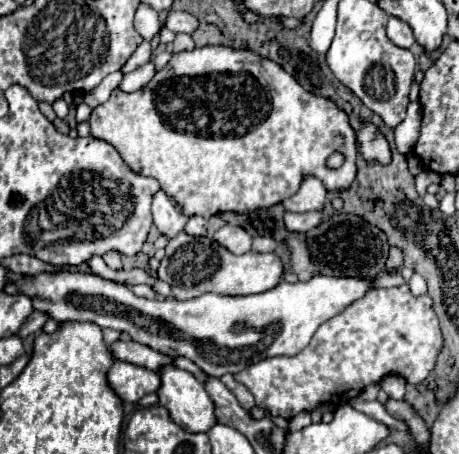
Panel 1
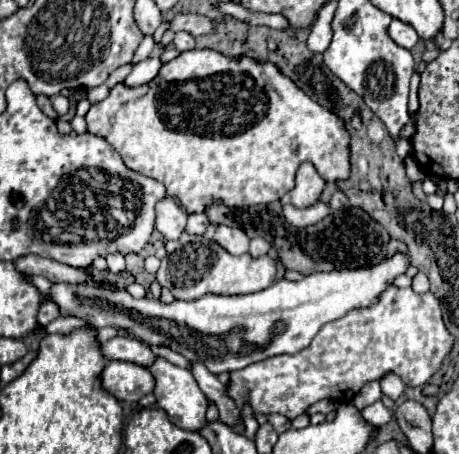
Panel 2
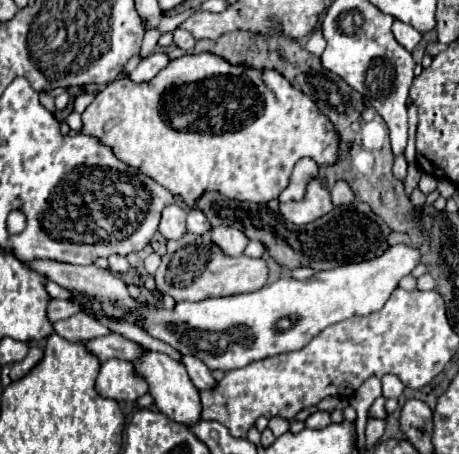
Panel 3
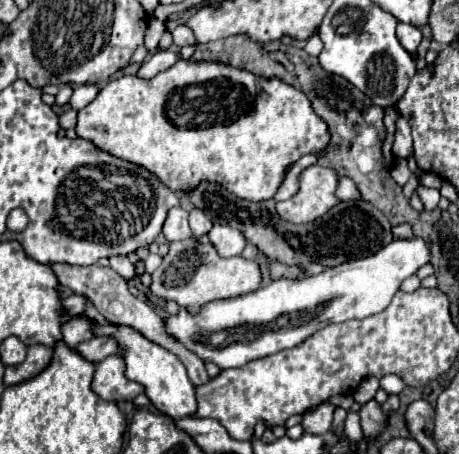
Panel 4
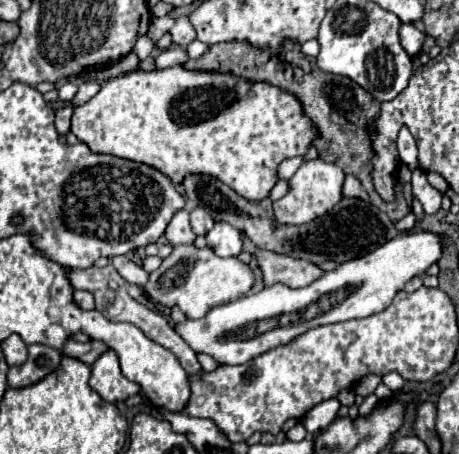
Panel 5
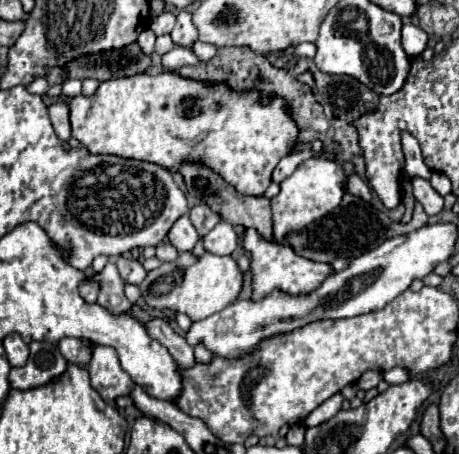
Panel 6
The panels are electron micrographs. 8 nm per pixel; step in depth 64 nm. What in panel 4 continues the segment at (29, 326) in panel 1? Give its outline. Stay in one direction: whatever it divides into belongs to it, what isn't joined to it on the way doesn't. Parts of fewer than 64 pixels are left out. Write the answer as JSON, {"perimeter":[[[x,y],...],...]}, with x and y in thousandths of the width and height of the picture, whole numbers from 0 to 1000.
{"perimeter":[[[157,648],[139,661],[139,678],[161,696],[179,696],[187,687],[187,674],[192,674],[192,656],[174,648]]]}

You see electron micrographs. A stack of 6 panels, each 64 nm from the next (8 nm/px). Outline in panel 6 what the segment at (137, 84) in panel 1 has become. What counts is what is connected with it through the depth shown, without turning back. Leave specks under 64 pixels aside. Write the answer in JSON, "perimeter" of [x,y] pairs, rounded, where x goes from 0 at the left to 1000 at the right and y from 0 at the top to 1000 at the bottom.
{"perimeter":[[[383,101],[379,110],[370,110],[366,119],[353,123],[353,141],[366,154],[383,154],[392,145],[427,145],[440,132],[423,119],[418,106],[401,106],[401,101]]]}

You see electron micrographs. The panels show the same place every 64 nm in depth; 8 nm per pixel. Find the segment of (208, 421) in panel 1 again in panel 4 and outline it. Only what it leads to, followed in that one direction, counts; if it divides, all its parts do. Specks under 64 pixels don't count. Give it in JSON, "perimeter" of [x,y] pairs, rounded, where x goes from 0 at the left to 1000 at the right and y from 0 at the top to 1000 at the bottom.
{"perimeter":[[[200,705],[200,731],[205,740],[240,740],[261,762],[261,780],[275,797],[275,833],[292,837],[314,850],[314,868],[327,877],[327,885],[362,916],[370,921],[401,921],[418,916],[427,907],[427,872],[423,872],[423,846],[410,837],[401,802],[362,767],[349,767],[344,758],[331,758],[322,744],[314,744],[301,727],[288,718],[257,718],[257,714],[214,714]]]}

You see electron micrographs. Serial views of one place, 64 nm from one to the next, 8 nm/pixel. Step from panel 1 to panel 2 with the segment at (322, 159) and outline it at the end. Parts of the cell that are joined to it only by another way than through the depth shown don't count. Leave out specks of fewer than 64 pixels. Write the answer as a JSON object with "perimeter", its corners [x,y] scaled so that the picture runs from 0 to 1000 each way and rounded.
{"perimeter":[[[471,110],[397,115],[388,128],[357,141],[349,150],[344,167],[322,185],[309,185],[309,189],[296,189],[296,194],[279,194],[270,181],[253,185],[227,220],[196,233],[196,242],[187,251],[187,273],[192,273],[192,291],[222,300],[261,339],[261,348],[270,352],[270,361],[283,374],[296,374],[296,379],[305,379],[322,392],[353,401],[362,410],[362,427],[375,432],[375,436],[388,436],[392,449],[405,458],[405,467],[444,467],[449,449],[475,445],[475,441],[484,441],[492,454],[519,454],[519,458],[523,454],[553,454],[553,449],[588,449],[597,441],[610,441],[641,410],[645,370],[658,357],[680,357],[706,396],[749,396],[749,392],[758,392],[758,379],[763,379],[763,366],[758,366],[758,339],[763,339],[758,313],[763,313],[763,304],[758,304],[758,291],[754,291],[745,264],[732,251],[723,251],[706,233],[684,225],[675,211],[667,211],[627,167],[619,167],[593,141],[562,141],[549,128],[536,128],[536,123],[505,132],[505,128],[497,128],[497,123],[488,123]]]}

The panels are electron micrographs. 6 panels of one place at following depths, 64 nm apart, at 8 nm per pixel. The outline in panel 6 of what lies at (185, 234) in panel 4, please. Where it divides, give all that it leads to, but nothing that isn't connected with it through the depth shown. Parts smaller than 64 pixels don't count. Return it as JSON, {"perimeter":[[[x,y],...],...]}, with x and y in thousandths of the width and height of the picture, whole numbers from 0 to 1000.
{"perimeter":[[[397,476],[383,485],[383,493],[366,511],[366,524],[370,524],[370,537],[388,555],[414,555],[423,546],[423,537],[436,529],[436,520],[410,476]]]}

